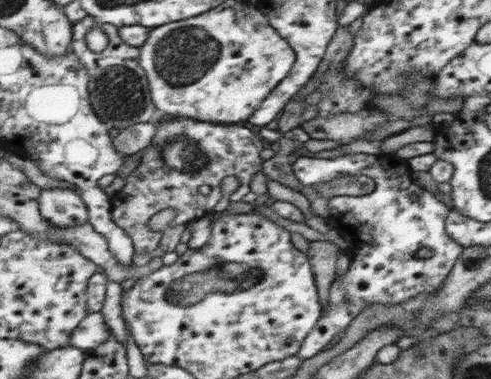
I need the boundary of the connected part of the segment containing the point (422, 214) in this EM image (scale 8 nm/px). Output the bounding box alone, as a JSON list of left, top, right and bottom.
[291,153,463,361]

